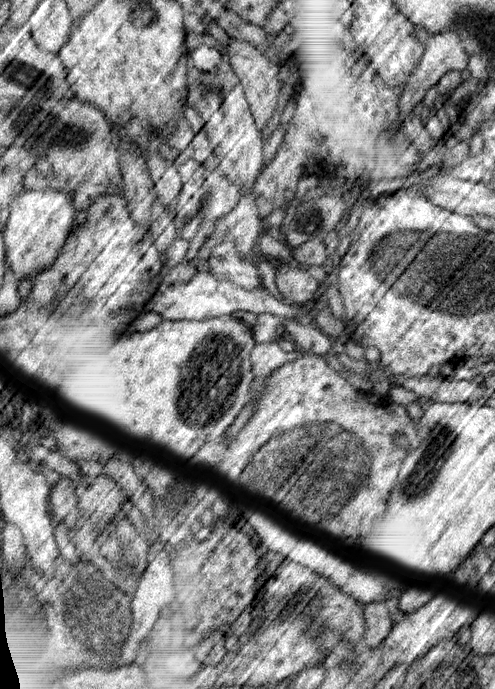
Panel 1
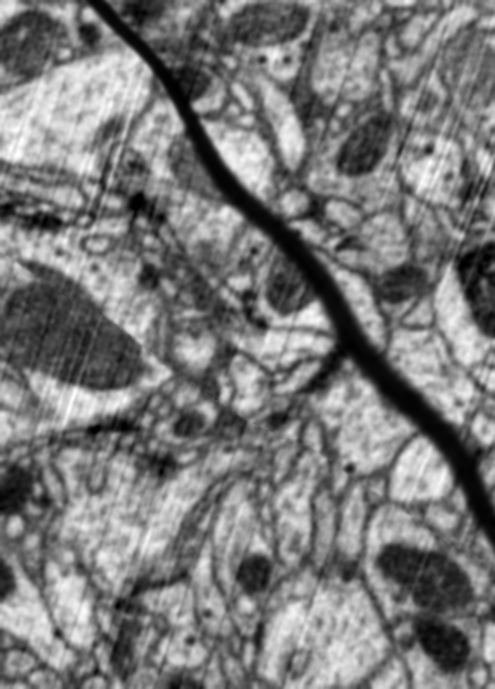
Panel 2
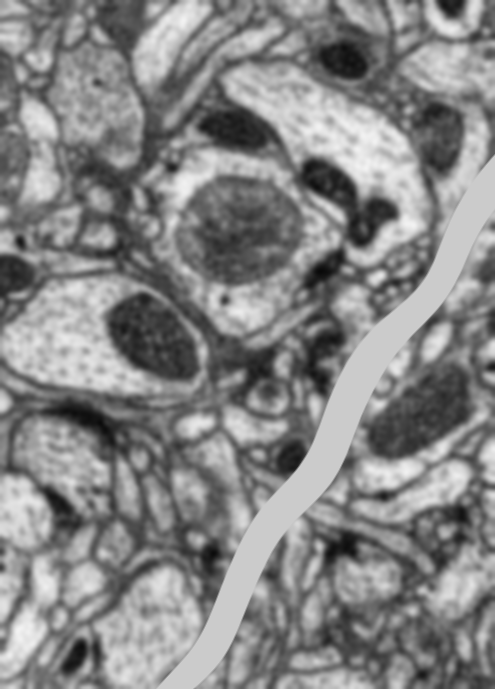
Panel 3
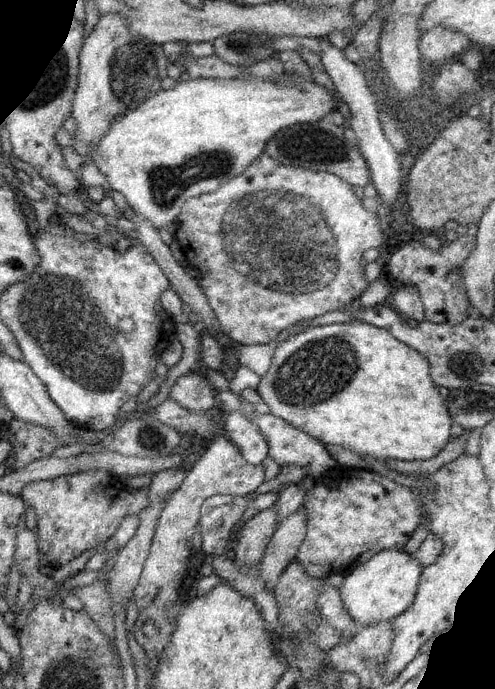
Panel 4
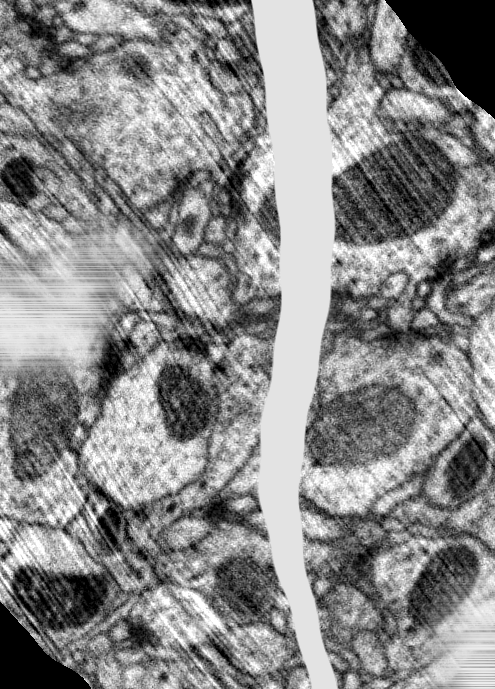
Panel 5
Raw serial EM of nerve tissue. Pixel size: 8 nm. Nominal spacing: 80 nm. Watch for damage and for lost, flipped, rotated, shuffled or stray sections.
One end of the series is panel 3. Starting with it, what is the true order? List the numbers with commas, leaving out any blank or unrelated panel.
3, 4, 1, 2, 5

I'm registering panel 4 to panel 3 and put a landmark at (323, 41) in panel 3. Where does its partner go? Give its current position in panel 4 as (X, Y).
(275, 33)

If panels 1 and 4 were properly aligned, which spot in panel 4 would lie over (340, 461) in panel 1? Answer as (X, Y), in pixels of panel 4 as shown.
(252, 230)

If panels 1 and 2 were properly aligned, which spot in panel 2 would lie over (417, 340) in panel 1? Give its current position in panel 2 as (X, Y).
(88, 255)

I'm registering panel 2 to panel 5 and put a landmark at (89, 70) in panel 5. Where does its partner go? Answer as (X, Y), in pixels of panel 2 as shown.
(125, 596)

